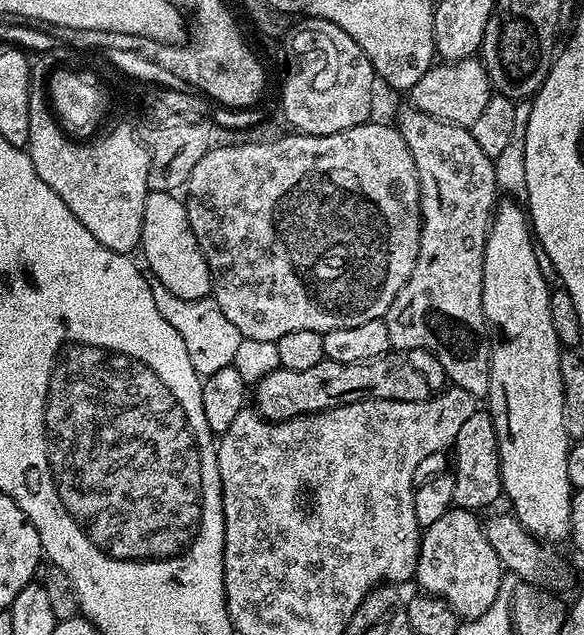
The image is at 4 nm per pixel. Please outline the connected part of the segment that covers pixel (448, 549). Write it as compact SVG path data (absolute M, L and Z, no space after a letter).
M452 507L420 535L415 582L428 595L446 601L457 616L475 619L485 614L503 587L505 569L490 545L484 523L472 509Z

